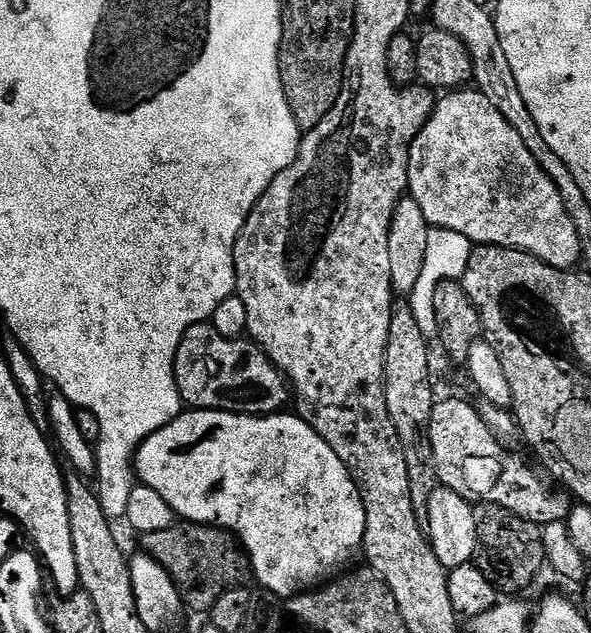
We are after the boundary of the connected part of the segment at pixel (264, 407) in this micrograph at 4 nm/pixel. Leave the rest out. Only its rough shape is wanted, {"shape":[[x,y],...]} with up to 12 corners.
{"shape":[[210,323],[182,335],[190,409],[274,415],[292,397],[259,345]]}

